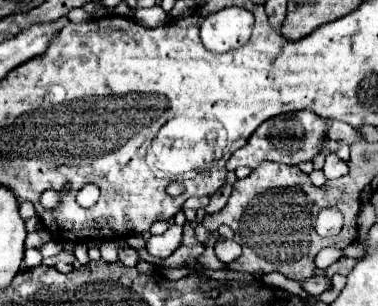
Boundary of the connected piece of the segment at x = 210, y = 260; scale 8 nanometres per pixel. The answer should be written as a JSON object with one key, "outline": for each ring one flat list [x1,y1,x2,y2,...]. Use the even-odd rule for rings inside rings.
{"outline":[[206,247,204,255,200,257,200,263,202,263,204,267,210,267,210,269,222,269,222,267,224,267,224,263,220,263,220,261,216,259,216,255,214,255,214,249,212,249,212,247]]}

